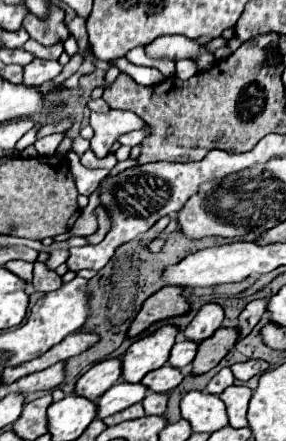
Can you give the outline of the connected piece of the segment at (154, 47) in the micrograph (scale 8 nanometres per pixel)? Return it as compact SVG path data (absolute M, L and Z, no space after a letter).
M164 35L160 39L154 39L146 47L146 55L152 59L170 59L170 61L180 61L180 59L196 59L198 69L206 71L214 63L214 55L204 51L198 43L192 39L184 39L180 35Z

